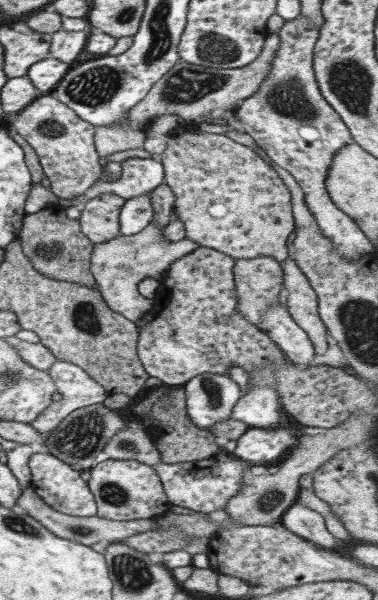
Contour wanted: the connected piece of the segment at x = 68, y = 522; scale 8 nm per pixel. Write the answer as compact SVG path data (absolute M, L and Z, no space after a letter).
M25 489L17 505L25 509L25 512L29 514L32 519L39 521L47 530L50 530L55 536L60 538L67 538L67 540L75 540L75 542L81 542L85 546L95 545L101 541L107 543L120 543L125 539L129 539L131 536L141 534L151 529L156 529L156 521L154 519L139 519L128 521L116 521L95 516L83 517L83 516L69 516L63 512L59 512L56 509L49 507L39 495L35 494L32 489Z

